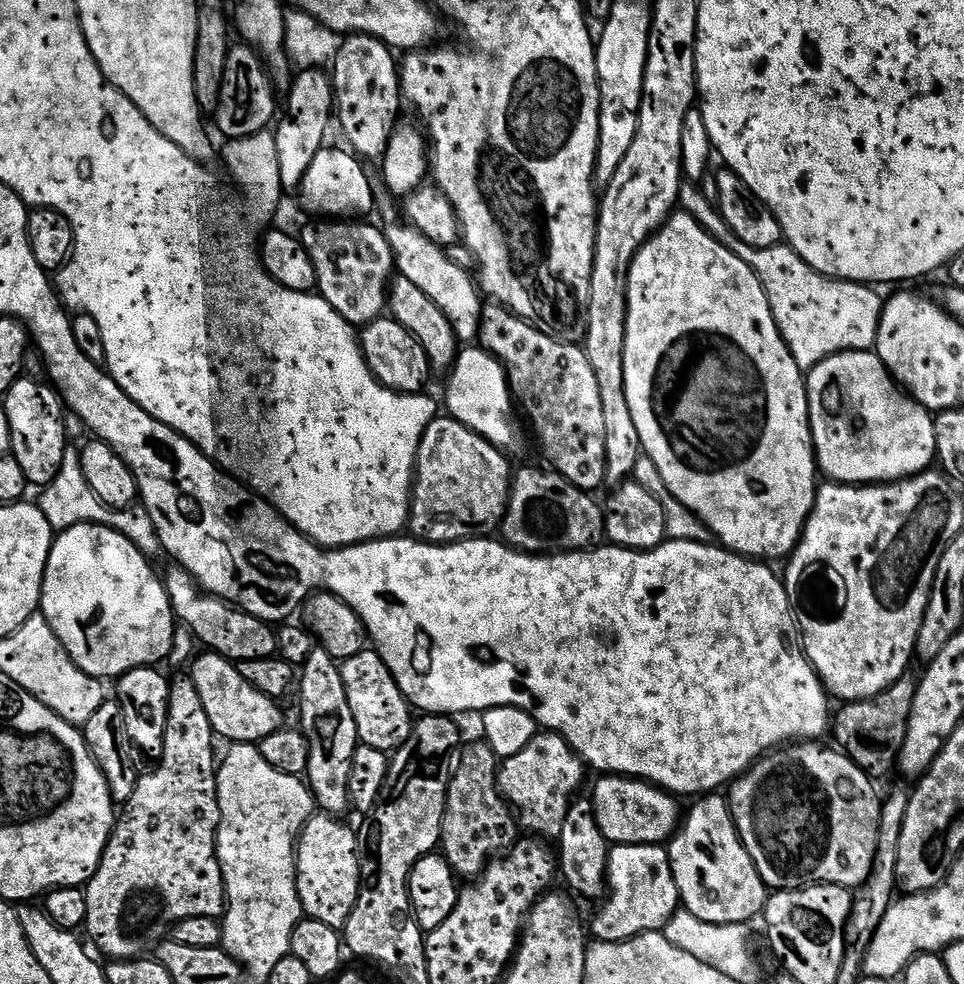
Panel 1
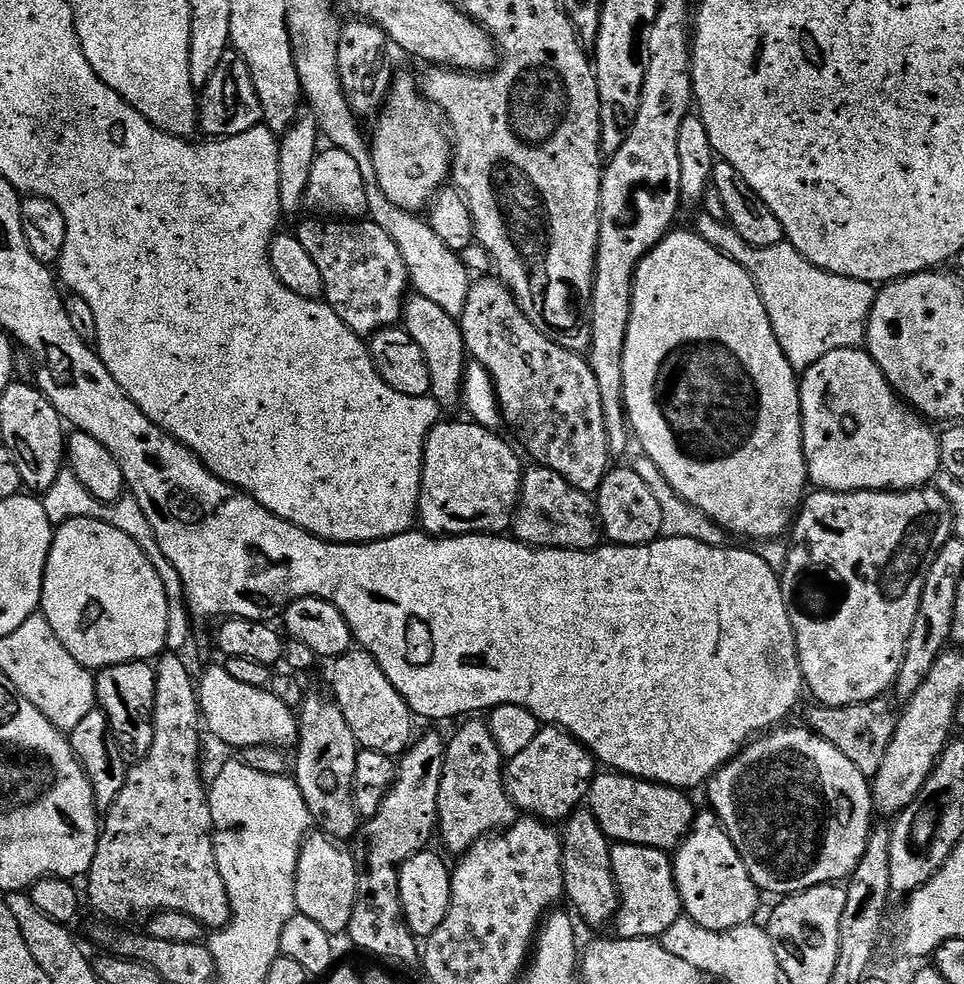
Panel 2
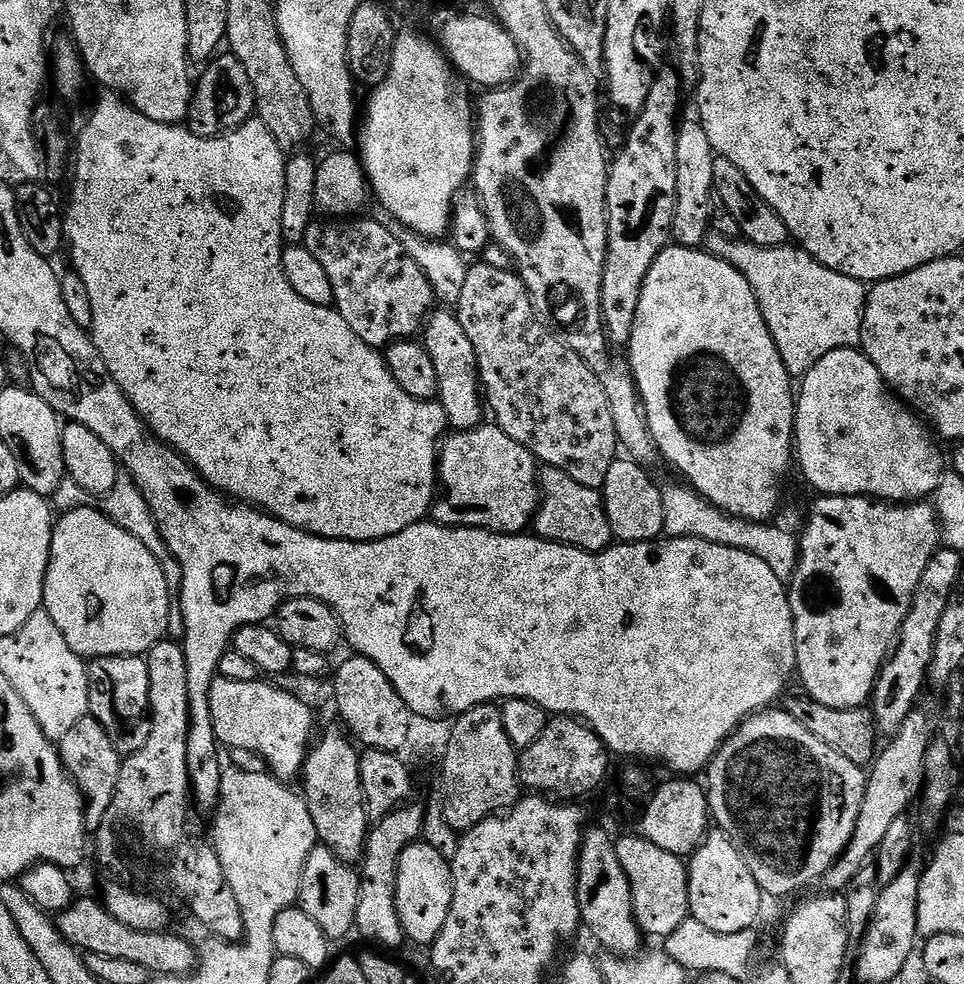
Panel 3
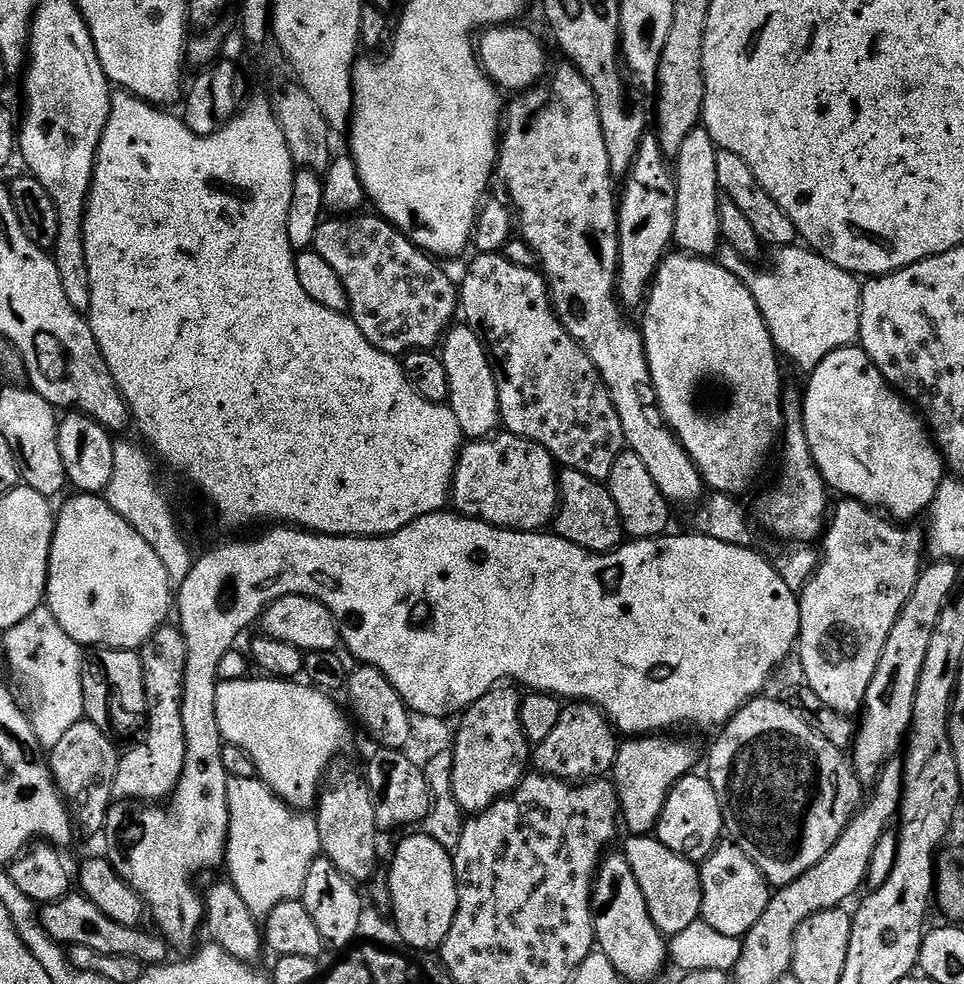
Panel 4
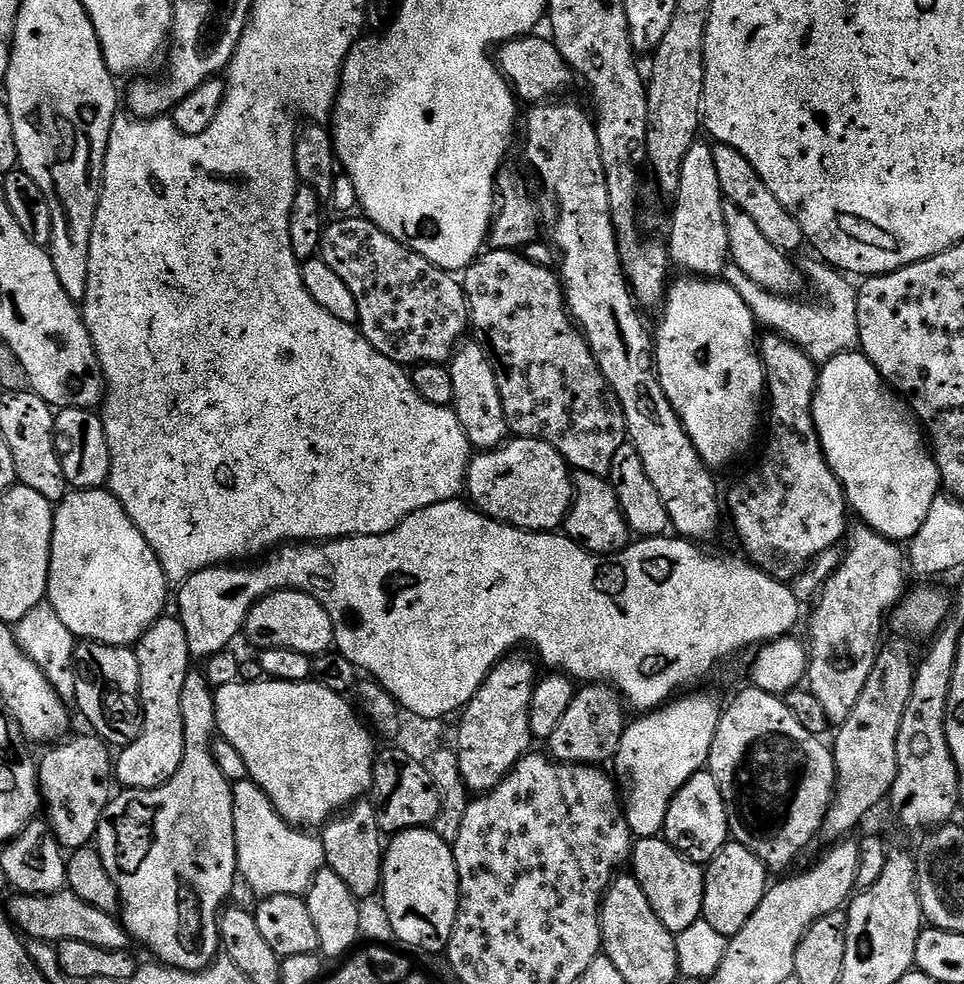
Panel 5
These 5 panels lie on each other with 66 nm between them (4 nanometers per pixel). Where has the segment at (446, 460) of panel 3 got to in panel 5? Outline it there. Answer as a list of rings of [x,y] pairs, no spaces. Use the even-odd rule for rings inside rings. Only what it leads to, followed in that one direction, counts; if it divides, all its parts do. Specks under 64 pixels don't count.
[[[512,438],[498,448],[477,451],[468,461],[466,496],[472,507],[513,528],[556,532],[572,509],[573,495],[572,472],[567,462],[554,446],[541,440]]]

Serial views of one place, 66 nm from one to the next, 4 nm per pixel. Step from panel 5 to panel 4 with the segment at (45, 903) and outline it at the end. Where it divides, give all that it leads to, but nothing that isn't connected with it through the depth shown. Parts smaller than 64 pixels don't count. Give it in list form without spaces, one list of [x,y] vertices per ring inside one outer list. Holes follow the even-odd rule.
[[[69,894],[51,904],[45,904],[39,909],[38,915],[48,936],[51,940],[57,940],[61,946],[90,946],[90,950],[98,950],[98,954],[134,958],[145,966],[163,964],[169,959],[170,945],[163,936],[152,930],[144,932],[143,927],[122,926],[122,922],[106,918],[106,914],[102,914],[102,910],[98,910],[98,906],[94,906],[94,902],[90,902],[83,894]]]

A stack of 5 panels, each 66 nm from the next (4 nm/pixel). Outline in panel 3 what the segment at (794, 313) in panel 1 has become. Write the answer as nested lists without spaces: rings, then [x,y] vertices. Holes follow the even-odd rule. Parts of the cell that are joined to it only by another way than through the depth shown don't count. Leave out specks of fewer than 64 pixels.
[[[712,230],[702,247],[704,251],[730,262],[730,266],[734,266],[734,270],[738,270],[742,278],[750,282],[750,290],[754,290],[754,298],[758,298],[762,318],[770,330],[770,338],[774,338],[774,346],[778,346],[782,366],[786,366],[789,376],[802,378],[807,372],[814,370],[814,366],[818,366],[818,362],[822,362],[826,354],[843,348],[856,348],[860,344],[866,299],[866,288],[861,281],[822,266],[822,262],[818,262],[807,250],[791,243],[780,248],[754,246],[746,239],[724,236]]]

